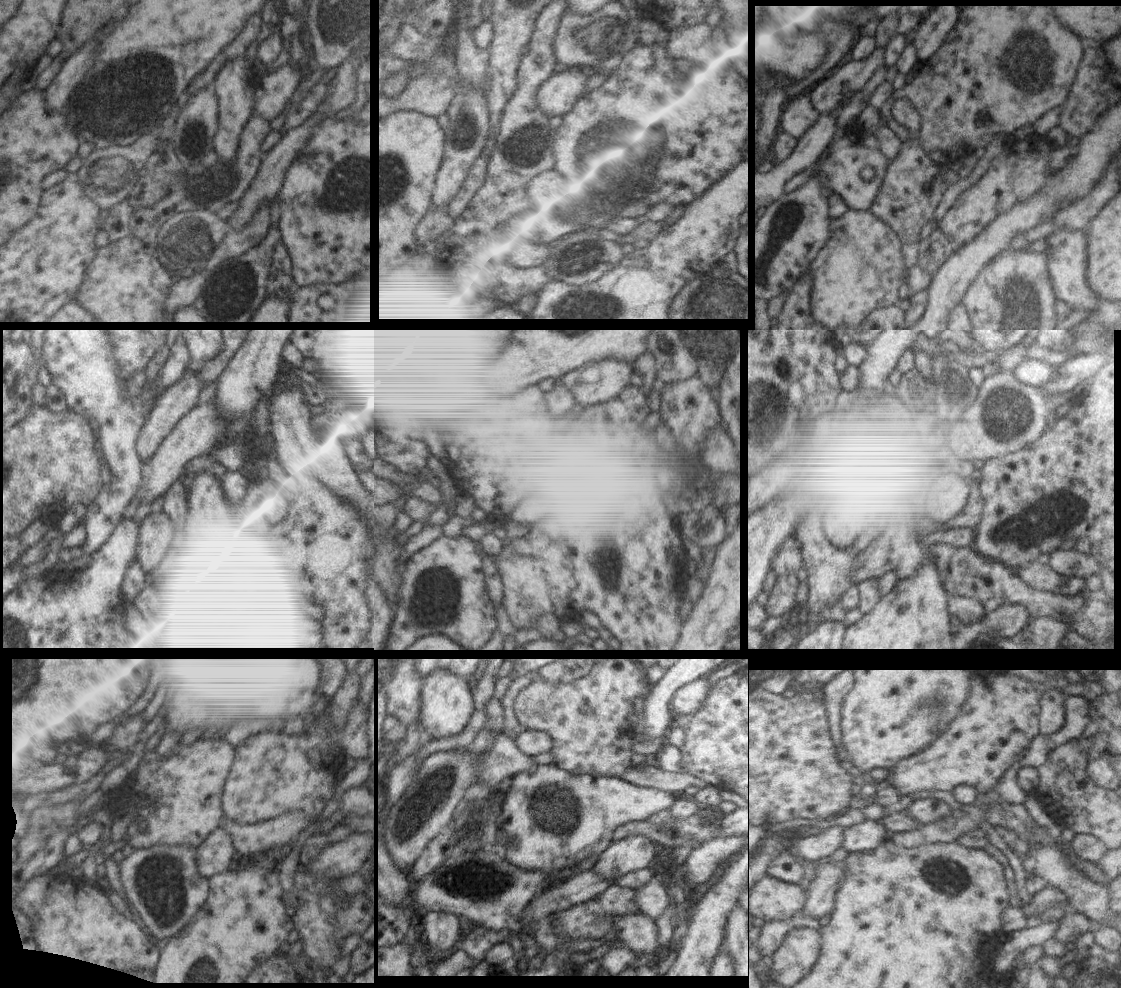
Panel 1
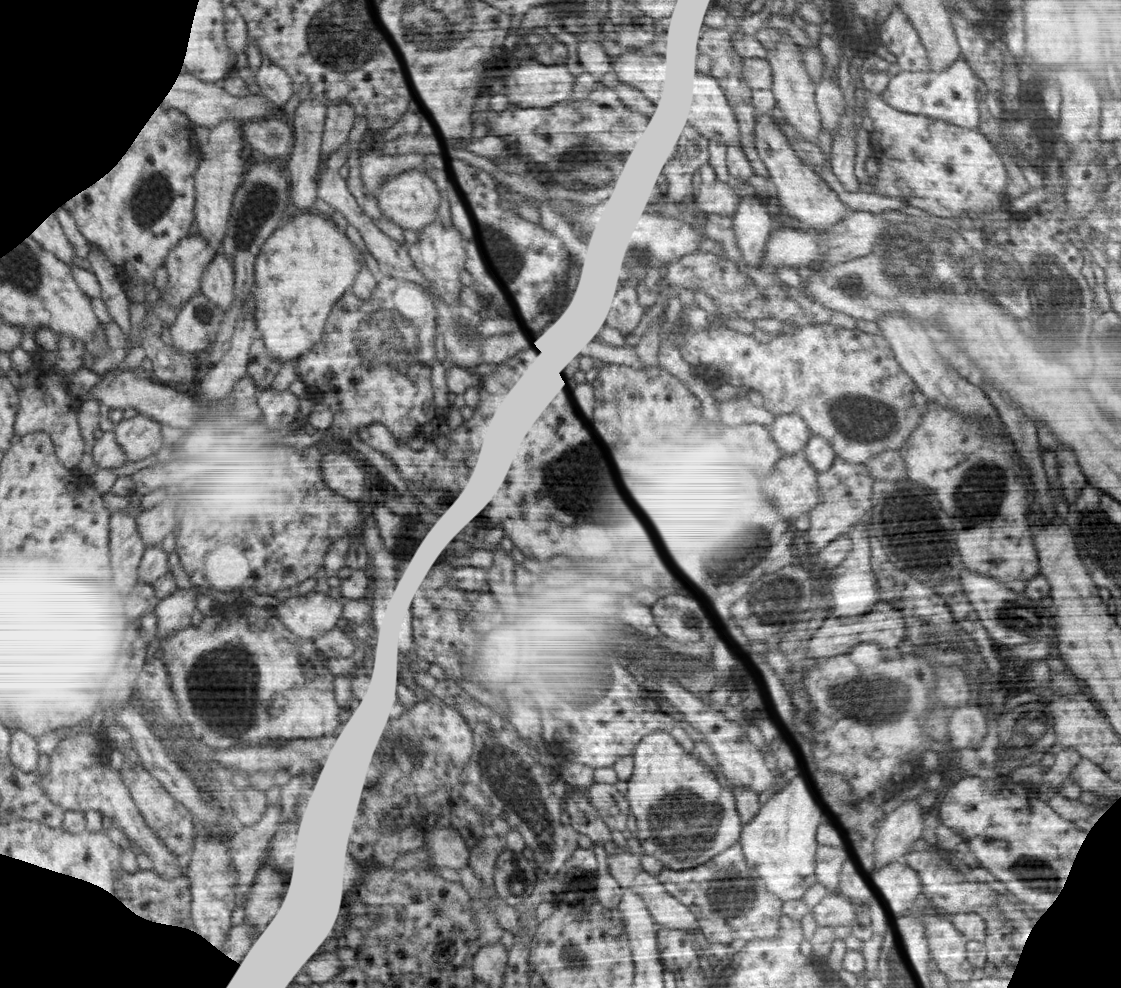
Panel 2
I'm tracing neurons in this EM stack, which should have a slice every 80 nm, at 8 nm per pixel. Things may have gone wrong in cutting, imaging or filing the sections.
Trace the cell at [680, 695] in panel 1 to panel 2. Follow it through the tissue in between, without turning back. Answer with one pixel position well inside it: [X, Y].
[342, 474]

